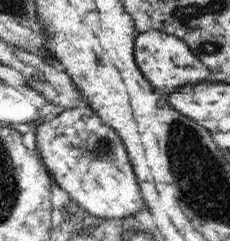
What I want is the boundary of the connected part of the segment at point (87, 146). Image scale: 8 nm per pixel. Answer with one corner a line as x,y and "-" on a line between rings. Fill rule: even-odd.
91,106
66,109
51,122
43,122
38,130
37,143
43,152
45,163
57,184
69,193
72,203
79,204
89,214
101,219
135,218
137,212
149,209
147,201
143,199
139,179
133,169
125,141

